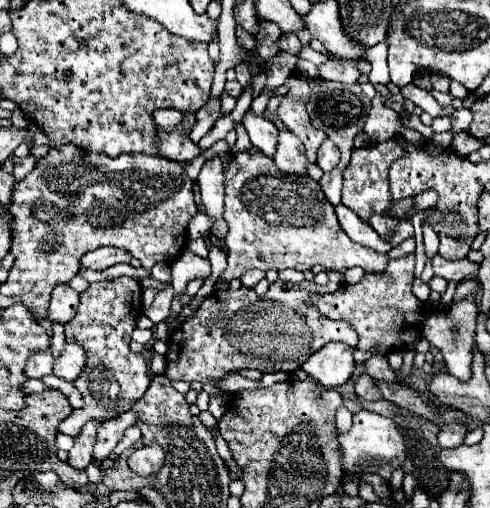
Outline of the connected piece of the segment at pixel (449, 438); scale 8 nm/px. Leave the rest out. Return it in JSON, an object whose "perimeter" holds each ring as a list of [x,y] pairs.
{"perimeter":[[[460,423],[446,425],[446,427],[442,427],[440,433],[438,433],[438,443],[440,443],[442,449],[458,447],[458,445],[462,445],[466,433],[468,433],[468,431],[464,431],[464,427],[460,427]]]}

